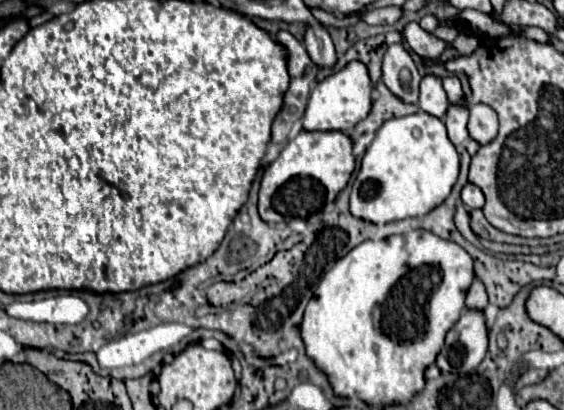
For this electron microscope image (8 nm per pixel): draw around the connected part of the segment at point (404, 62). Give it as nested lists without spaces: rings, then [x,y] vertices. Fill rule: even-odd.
[[[402,43],[393,44],[387,48],[385,58],[383,58],[383,76],[381,76],[381,80],[391,90],[391,94],[395,98],[401,98],[401,102],[409,102],[409,104],[418,103],[421,76],[419,76],[413,59]],[[403,68],[407,68],[411,72],[411,90],[409,92],[403,90],[401,80],[399,80],[399,74],[401,74]]]

